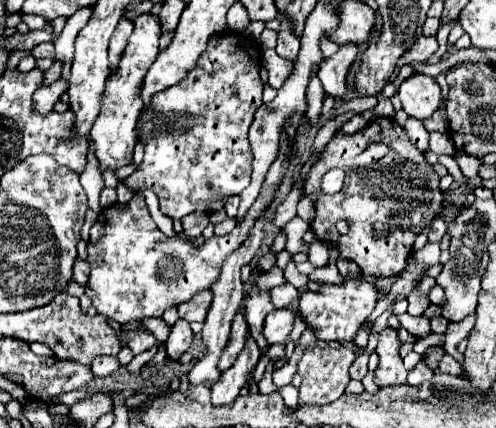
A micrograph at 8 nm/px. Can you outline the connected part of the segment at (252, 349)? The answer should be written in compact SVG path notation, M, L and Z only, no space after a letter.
M250 338L246 340L246 348L242 350L234 366L222 372L220 382L212 386L212 402L216 406L232 404L240 396L240 390L250 380L250 372L254 370L258 360L260 360L260 348L258 344L254 344L254 338Z

